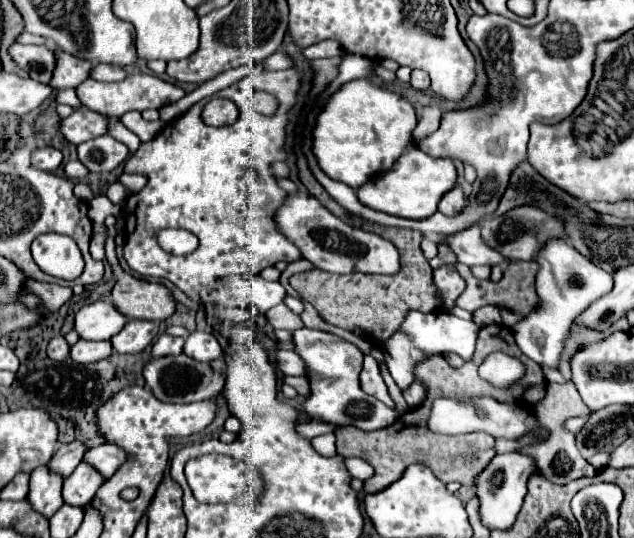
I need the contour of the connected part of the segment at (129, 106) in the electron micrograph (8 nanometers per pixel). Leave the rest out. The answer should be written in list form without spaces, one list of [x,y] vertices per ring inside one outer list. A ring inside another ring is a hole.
[[[132,73],[120,83],[100,83],[94,79],[88,79],[76,87],[76,95],[80,103],[96,113],[102,115],[112,115],[112,117],[122,117],[126,111],[146,111],[146,109],[160,109],[162,105],[168,105],[172,101],[178,101],[182,97],[182,87],[168,83],[164,79],[158,79],[154,75],[146,73]]]

